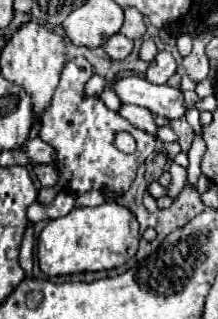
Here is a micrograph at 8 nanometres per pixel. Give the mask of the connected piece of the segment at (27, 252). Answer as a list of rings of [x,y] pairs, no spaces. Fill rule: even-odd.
[[[29,224],[24,233],[20,247],[20,267],[24,269],[26,277],[32,277],[33,270],[33,249],[34,249],[34,231],[33,226]]]

